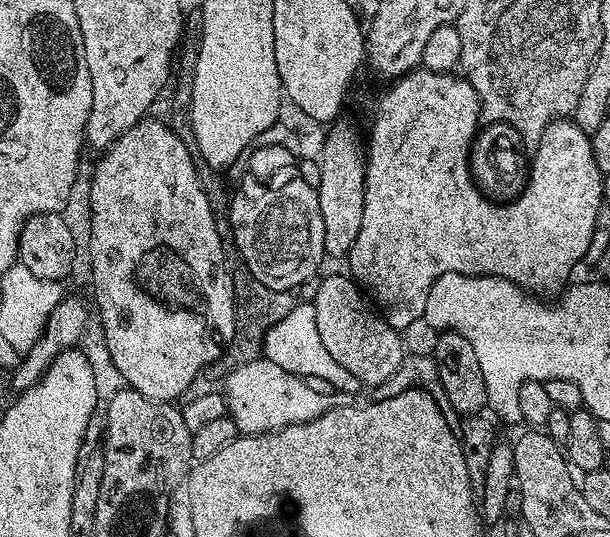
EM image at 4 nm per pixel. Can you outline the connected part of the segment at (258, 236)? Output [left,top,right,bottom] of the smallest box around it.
[231,180,326,291]

